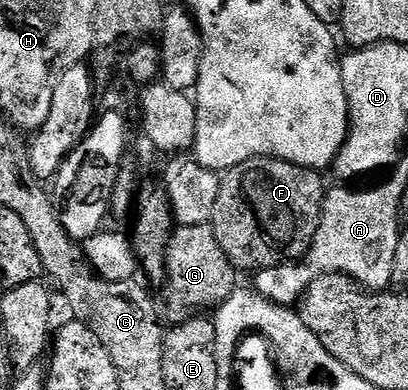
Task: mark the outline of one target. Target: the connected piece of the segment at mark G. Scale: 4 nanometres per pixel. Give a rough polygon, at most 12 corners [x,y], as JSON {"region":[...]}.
{"region":[[210,225],[178,227],[167,247],[177,309],[218,308],[236,266]]}

